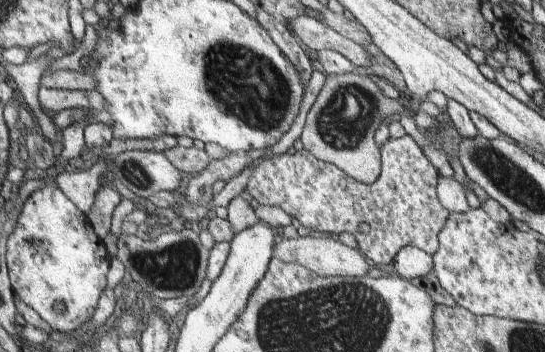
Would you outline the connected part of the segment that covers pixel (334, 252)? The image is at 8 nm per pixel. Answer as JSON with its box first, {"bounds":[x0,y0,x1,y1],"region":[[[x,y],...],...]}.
{"bounds":[274,236,373,277],"region":[[[304,236],[294,239],[283,239],[275,246],[274,256],[284,261],[300,263],[322,277],[366,276],[373,264],[363,255],[359,248],[352,248],[331,237]]]}

